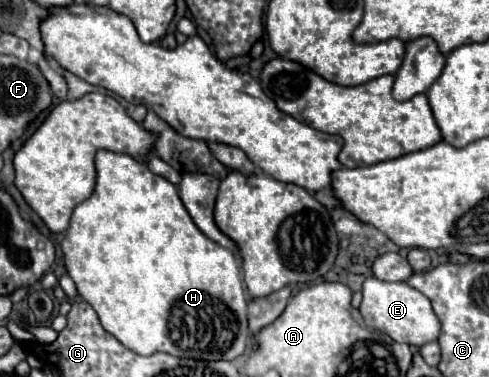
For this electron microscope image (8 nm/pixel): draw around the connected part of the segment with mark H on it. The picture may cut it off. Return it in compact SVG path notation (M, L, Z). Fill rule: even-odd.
M98 151L96 155L96 189L94 193L82 201L74 213L70 227L66 231L66 237L62 241L62 251L64 251L64 263L68 269L68 275L78 287L80 297L94 307L94 311L100 317L102 327L112 333L126 349L138 353L138 355L152 355L152 353L168 353L174 357L192 357L192 359L202 359L202 361L232 361L244 355L246 345L248 345L248 321L244 315L244 285L240 277L240 267L234 257L234 253L214 241L210 241L192 221L188 215L178 189L164 177L154 175L144 163L138 163L130 155L120 155L120 153L110 153L110 151Z

